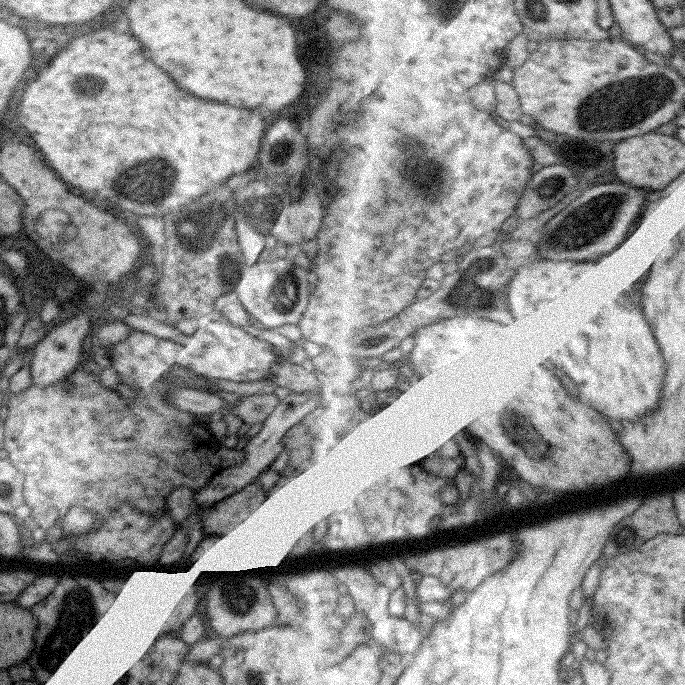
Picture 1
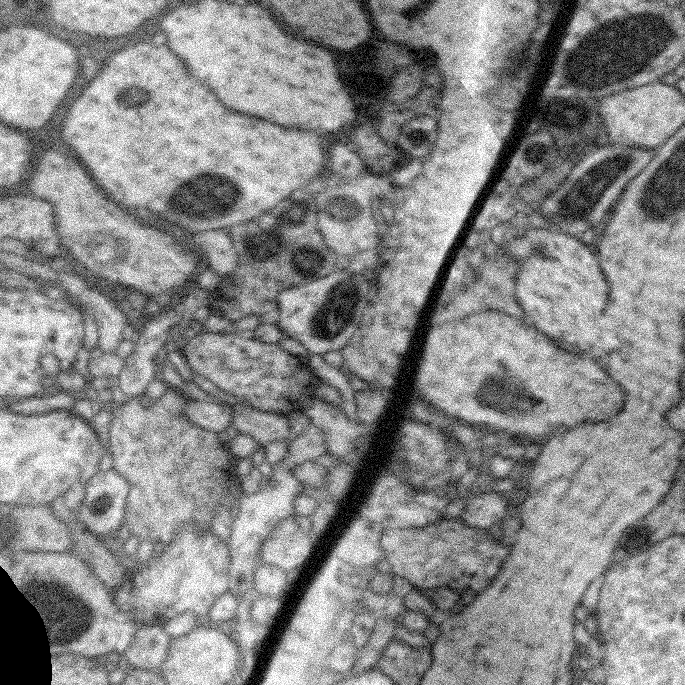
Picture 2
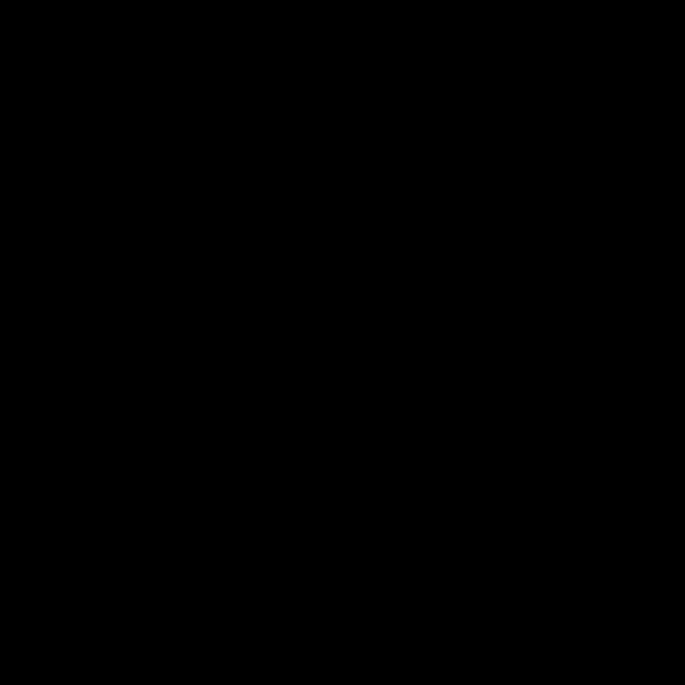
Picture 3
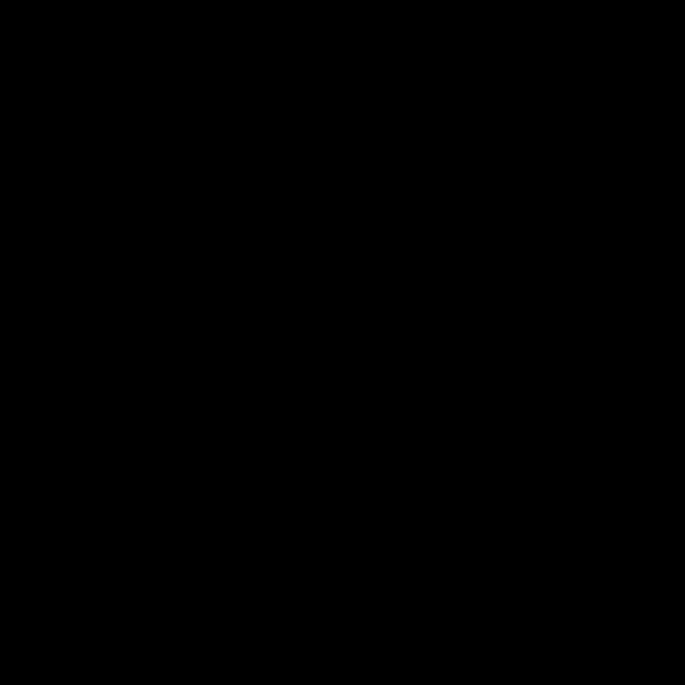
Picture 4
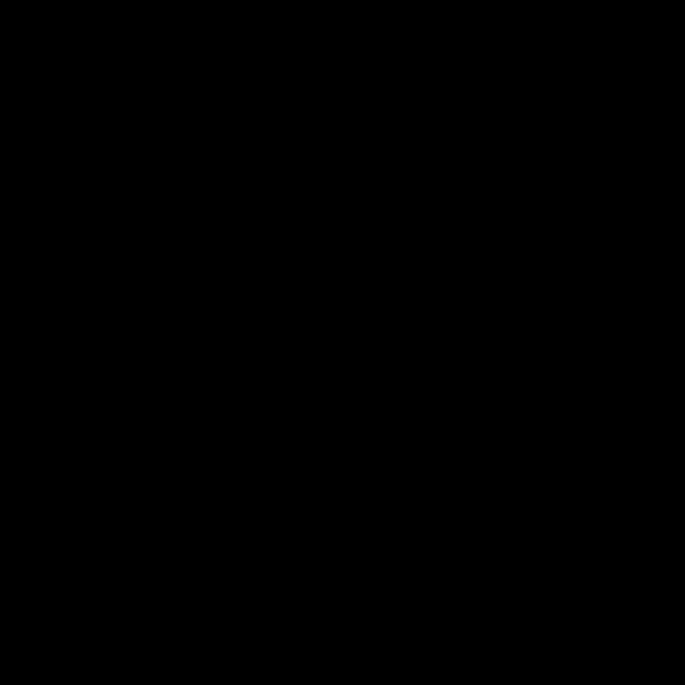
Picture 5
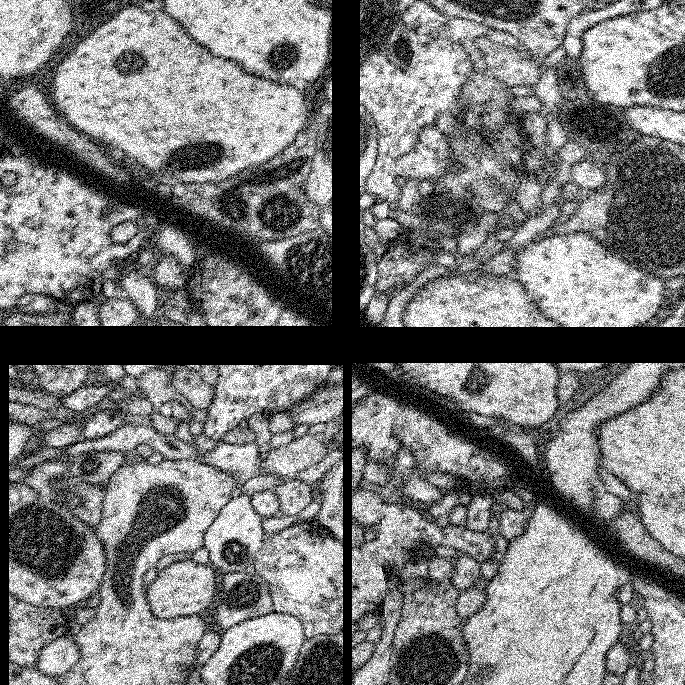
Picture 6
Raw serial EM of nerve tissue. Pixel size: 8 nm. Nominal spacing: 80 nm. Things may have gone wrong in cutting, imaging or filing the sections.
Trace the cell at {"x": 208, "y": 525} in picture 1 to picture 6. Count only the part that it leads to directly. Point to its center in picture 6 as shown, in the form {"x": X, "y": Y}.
{"x": 292, "y": 496}

